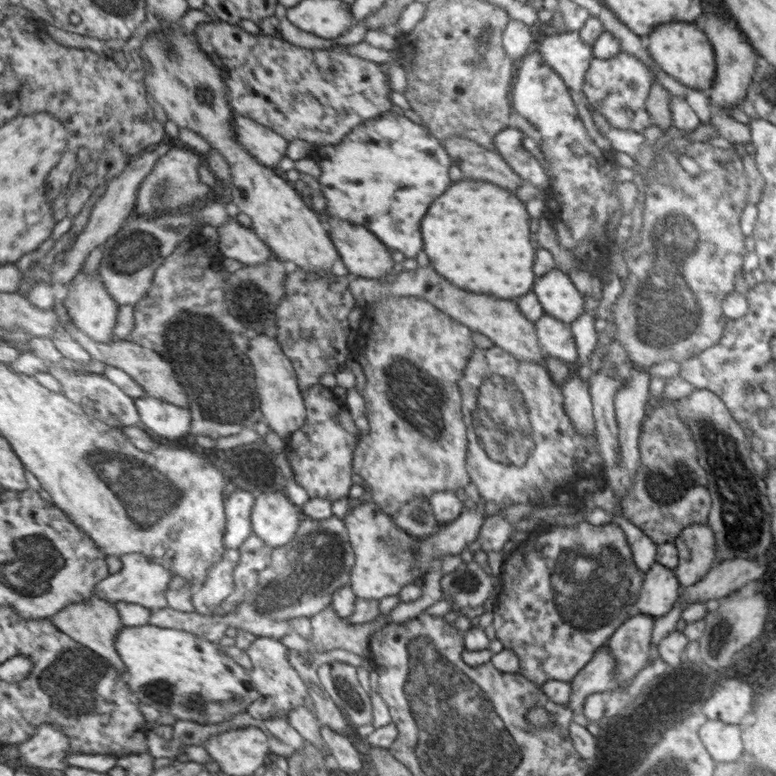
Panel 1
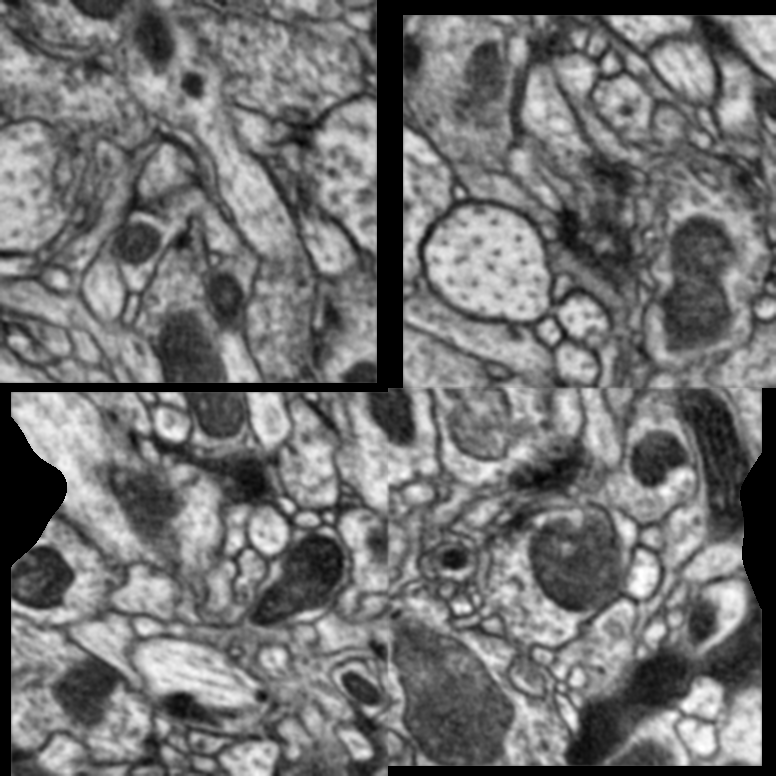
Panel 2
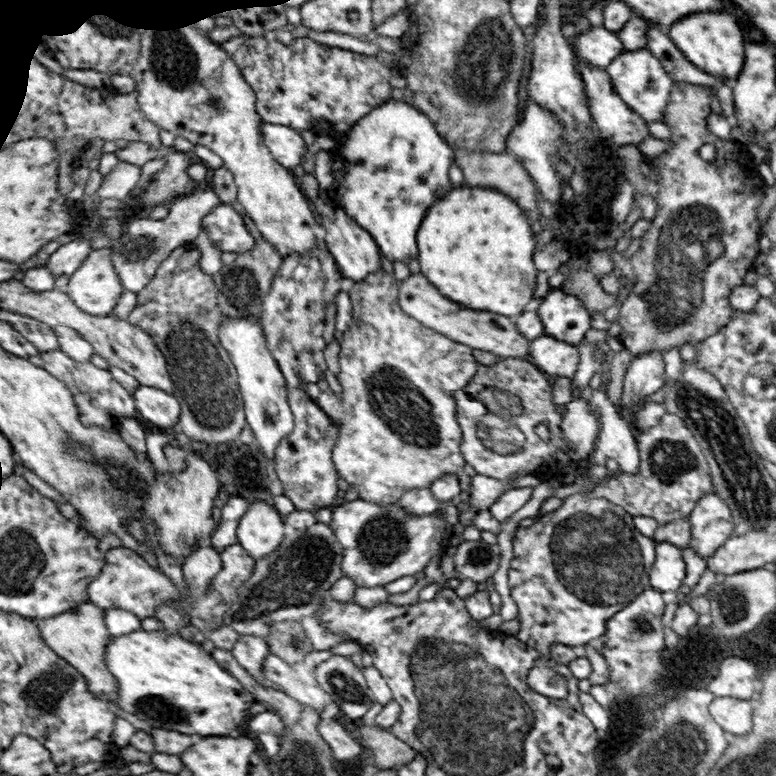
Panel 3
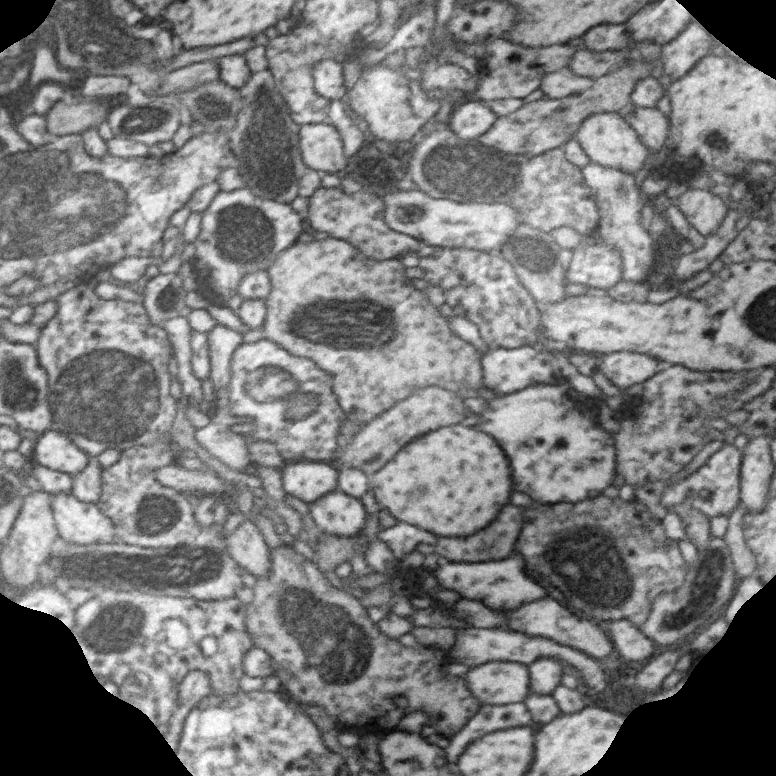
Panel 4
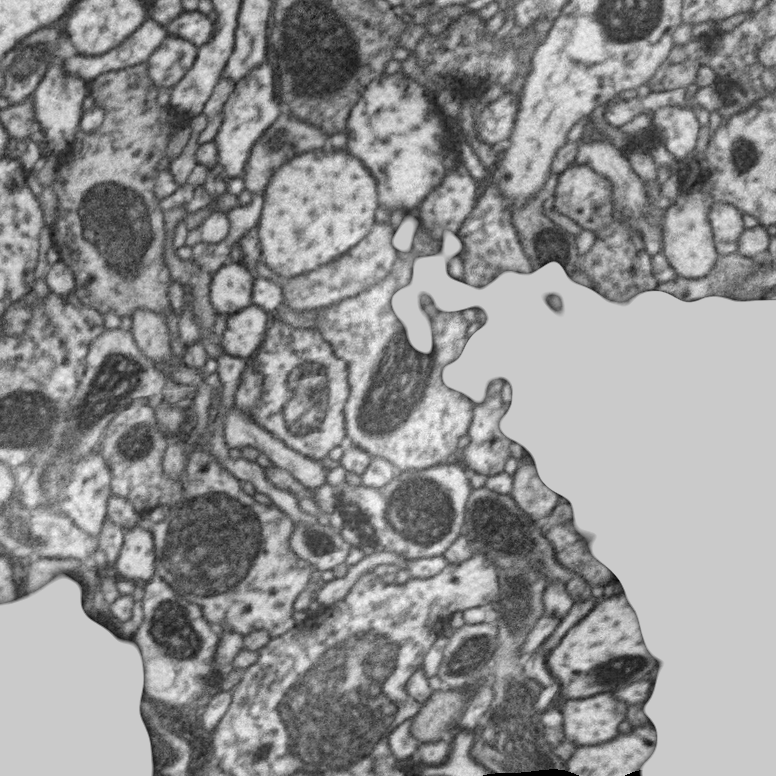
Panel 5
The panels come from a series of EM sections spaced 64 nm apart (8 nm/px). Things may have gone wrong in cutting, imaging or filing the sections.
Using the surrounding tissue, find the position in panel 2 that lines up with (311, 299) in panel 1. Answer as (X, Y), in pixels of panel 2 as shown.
(278, 301)

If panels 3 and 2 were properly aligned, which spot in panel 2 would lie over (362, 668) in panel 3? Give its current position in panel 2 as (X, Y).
(377, 670)

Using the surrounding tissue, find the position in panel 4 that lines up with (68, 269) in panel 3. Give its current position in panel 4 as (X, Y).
(639, 125)

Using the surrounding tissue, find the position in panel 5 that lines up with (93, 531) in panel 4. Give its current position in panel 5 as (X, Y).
(90, 488)

